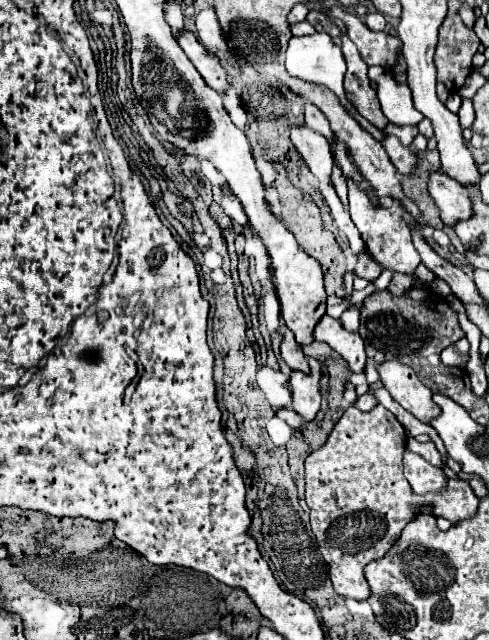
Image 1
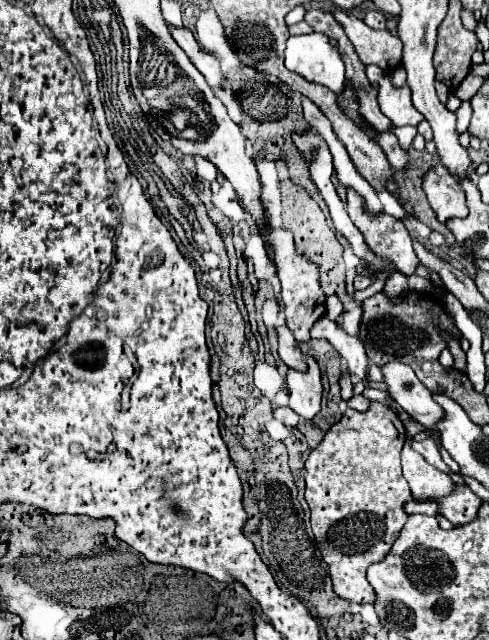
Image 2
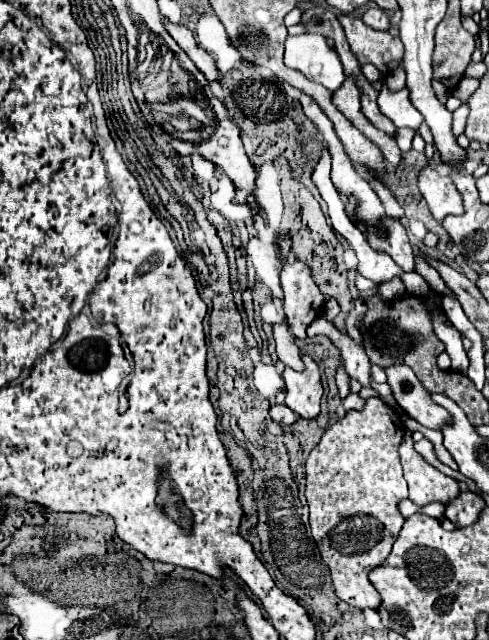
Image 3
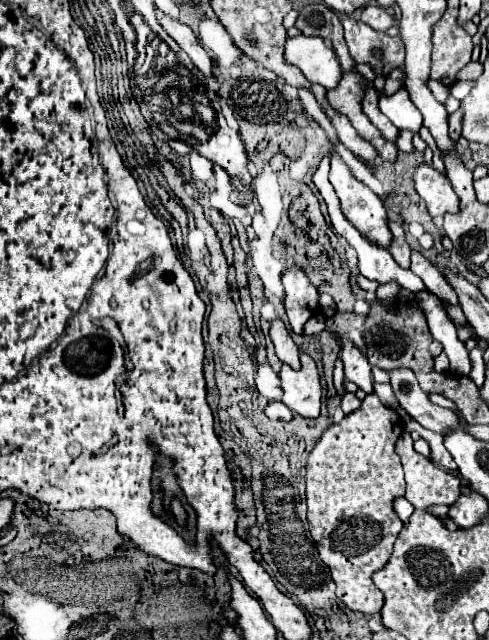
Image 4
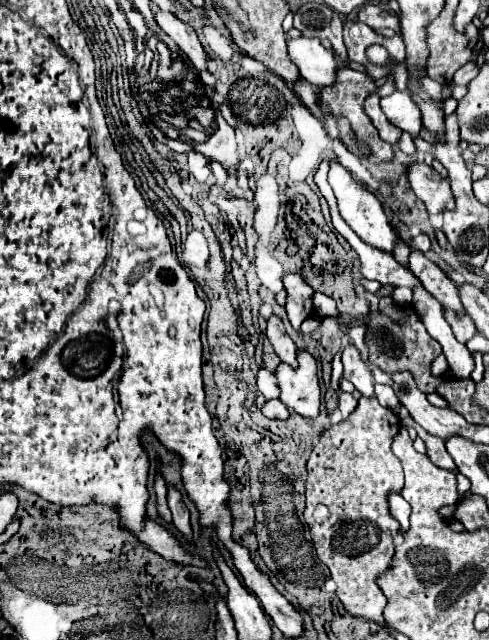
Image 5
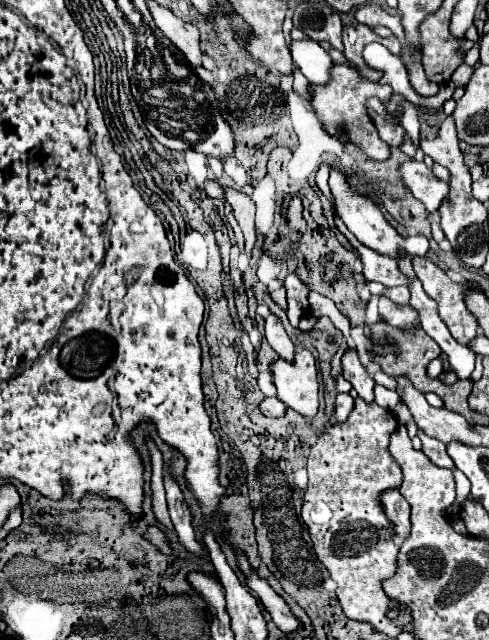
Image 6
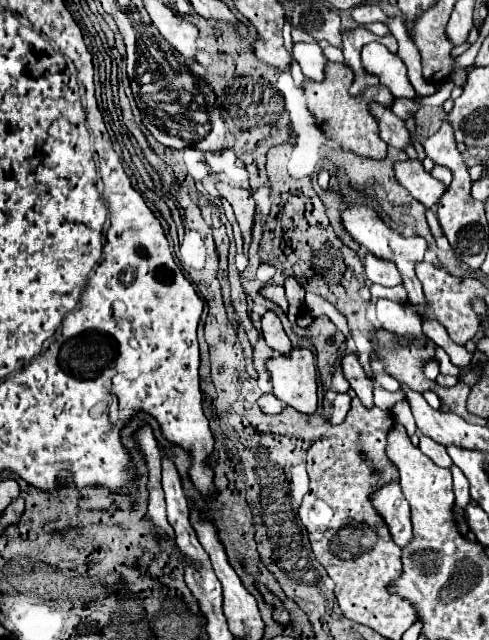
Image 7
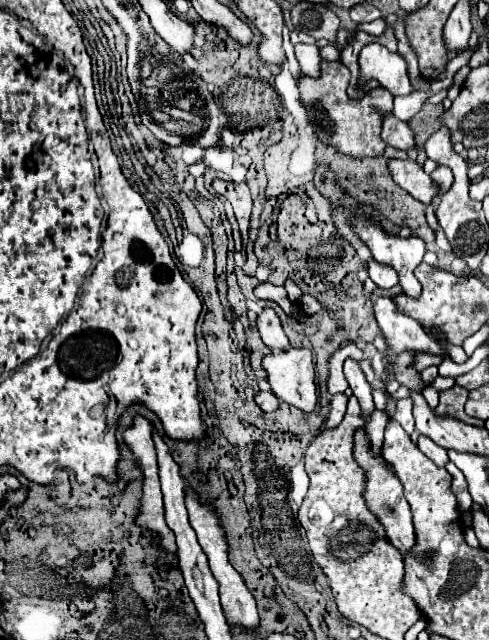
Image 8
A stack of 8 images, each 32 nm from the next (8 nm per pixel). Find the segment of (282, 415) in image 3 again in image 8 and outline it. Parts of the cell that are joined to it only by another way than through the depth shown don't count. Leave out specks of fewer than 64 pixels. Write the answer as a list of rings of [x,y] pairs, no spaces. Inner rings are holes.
[[[260,392],[260,394],[256,396],[256,404],[258,404],[264,412],[274,412],[274,410],[278,410],[278,406],[280,406],[278,398],[276,398],[272,392]]]

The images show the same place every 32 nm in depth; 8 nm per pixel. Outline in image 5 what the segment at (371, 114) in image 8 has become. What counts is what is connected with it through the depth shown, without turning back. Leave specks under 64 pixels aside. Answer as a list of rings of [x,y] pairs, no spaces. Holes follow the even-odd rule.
[[[340,66],[340,74],[338,74],[338,80],[336,80],[336,86],[330,86],[330,88],[324,88],[324,98],[318,98],[318,104],[326,116],[326,120],[332,120],[332,118],[338,118],[338,116],[346,116],[352,124],[352,128],[356,130],[356,138],[360,138],[362,142],[368,142],[370,150],[372,150],[372,156],[378,158],[378,160],[392,160],[394,158],[394,148],[380,140],[378,136],[378,130],[374,128],[374,124],[370,122],[370,118],[364,114],[364,98],[366,94],[370,92],[376,92],[378,96],[390,96],[394,92],[394,84],[392,84],[392,78],[386,80],[386,84],[382,88],[378,88],[366,74],[362,72],[356,72],[352,68],[344,68]]]

